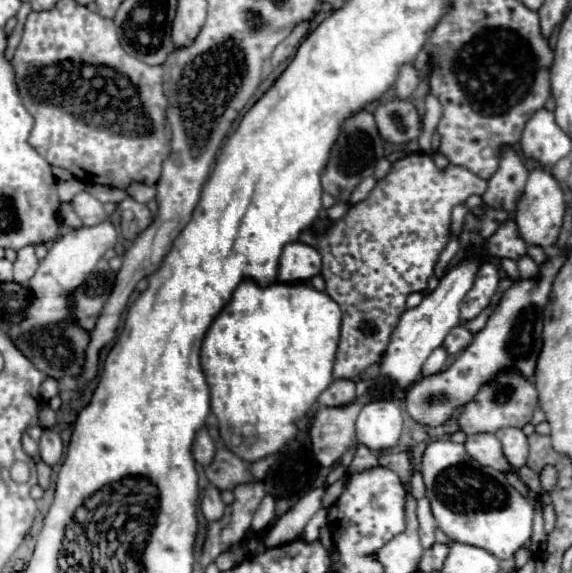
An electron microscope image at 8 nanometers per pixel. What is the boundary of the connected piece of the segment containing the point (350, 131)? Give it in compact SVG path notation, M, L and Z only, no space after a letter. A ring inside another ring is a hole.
M360 109L358 113L350 115L340 129L340 135L332 147L330 159L326 163L326 169L322 171L322 187L328 191L336 201L348 201L354 187L368 175L374 173L374 167L378 159L384 157L384 139L376 127L374 115L368 109ZM358 165L358 175L356 175Z

